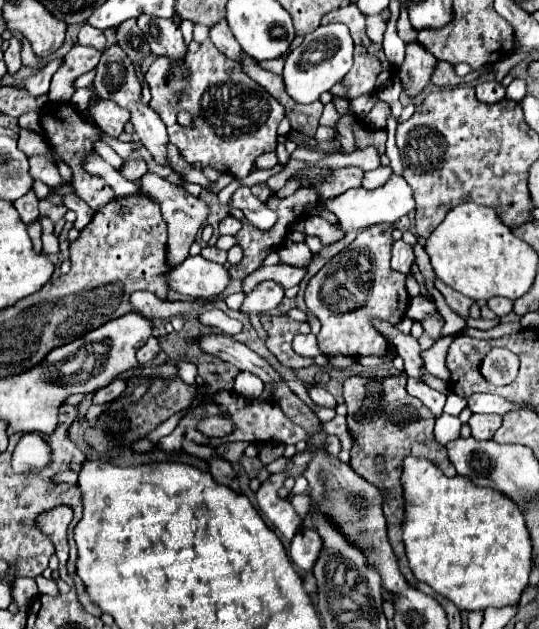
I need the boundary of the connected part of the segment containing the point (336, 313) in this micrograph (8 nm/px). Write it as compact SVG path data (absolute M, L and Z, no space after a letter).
M377 224L359 232L347 246L347 254L333 264L323 266L305 288L305 304L321 320L321 332L317 336L319 350L325 356L383 356L385 338L373 326L373 318L397 324L405 316L409 300L405 288L405 274L395 272L389 266L391 260L391 230L393 224Z

